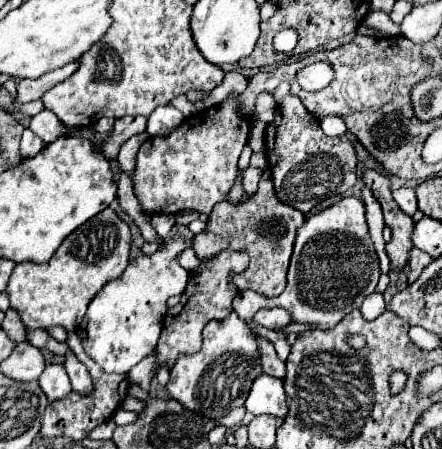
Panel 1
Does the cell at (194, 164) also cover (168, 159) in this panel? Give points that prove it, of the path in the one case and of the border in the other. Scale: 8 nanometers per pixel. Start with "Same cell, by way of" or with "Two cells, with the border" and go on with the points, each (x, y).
Same cell, by way of (181, 167)

